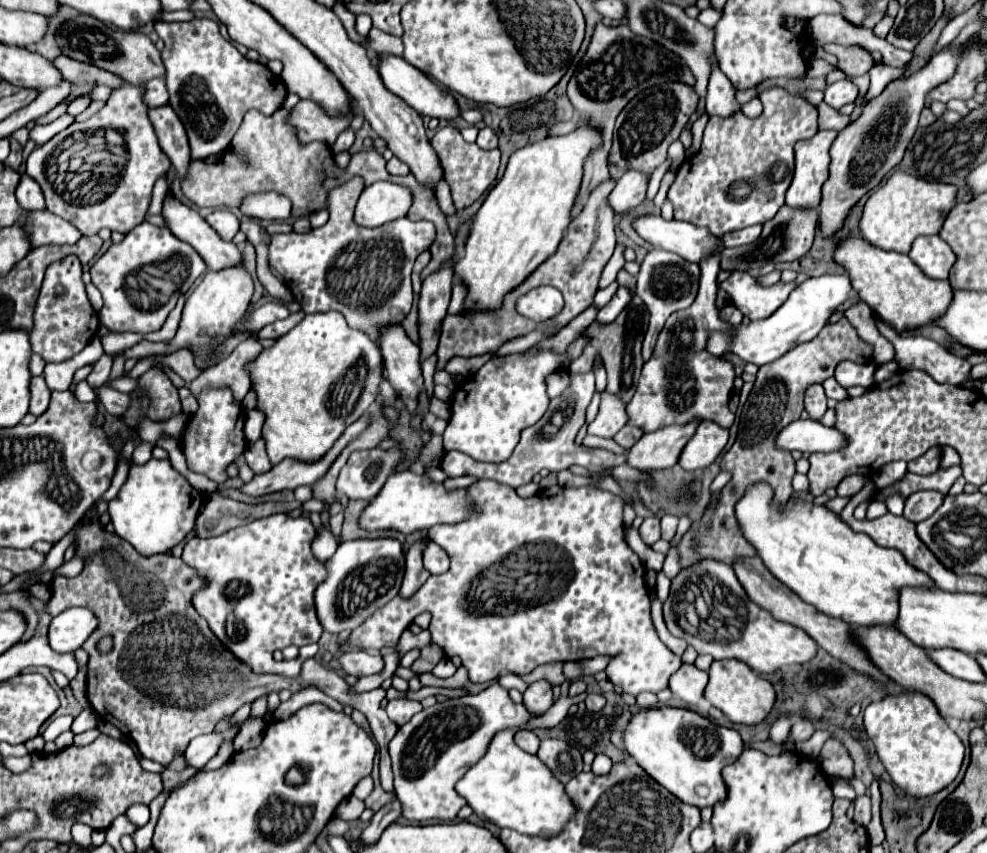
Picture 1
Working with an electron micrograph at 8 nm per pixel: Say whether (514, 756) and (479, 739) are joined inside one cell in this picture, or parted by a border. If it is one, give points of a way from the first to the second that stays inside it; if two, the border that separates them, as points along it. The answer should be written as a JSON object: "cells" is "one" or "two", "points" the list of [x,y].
{"cells":"two","points":[[456,789],[457,782],[463,778],[467,770],[487,753],[494,735],[503,730],[525,726],[532,720],[539,718],[540,715]]}

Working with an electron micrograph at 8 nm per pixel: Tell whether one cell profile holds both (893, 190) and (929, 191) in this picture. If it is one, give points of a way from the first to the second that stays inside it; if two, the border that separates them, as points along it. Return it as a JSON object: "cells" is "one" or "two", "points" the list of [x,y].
{"cells":"one","points":[[911,199]]}

